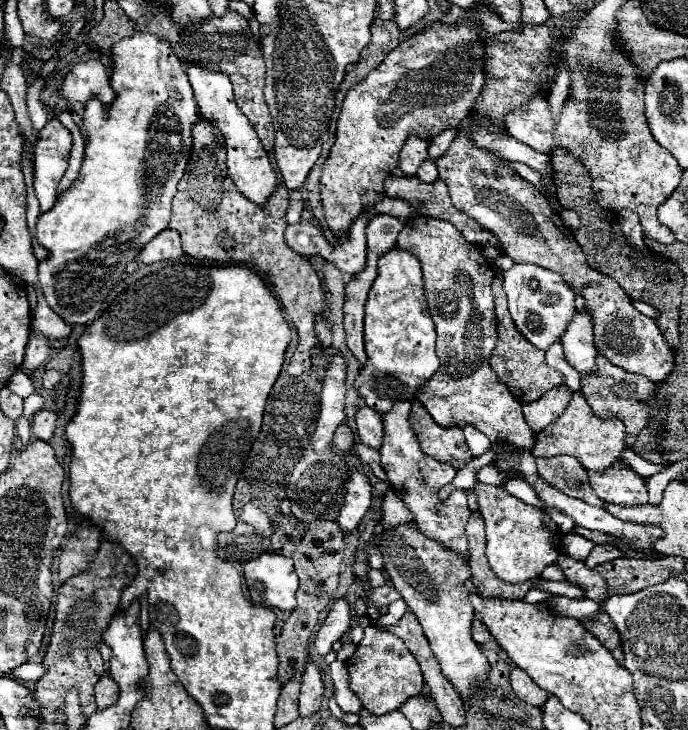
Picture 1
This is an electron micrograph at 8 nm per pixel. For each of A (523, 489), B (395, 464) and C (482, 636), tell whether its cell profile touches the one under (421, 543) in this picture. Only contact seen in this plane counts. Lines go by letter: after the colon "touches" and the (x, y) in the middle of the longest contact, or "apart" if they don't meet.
A: apart
B: touches (437, 540)
C: touches (471, 634)

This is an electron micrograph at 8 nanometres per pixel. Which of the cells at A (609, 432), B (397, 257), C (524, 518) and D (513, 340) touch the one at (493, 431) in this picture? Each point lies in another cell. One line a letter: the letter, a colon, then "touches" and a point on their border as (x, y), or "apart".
A: touches (534, 442)
B: touches (429, 314)
C: apart
D: touches (495, 345)

